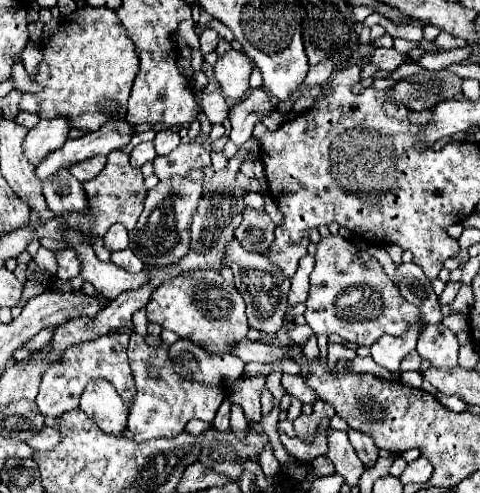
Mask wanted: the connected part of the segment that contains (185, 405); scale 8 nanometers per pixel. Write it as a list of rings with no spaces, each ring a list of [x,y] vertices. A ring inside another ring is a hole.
[[[131,333],[129,363],[131,363],[131,371],[137,385],[137,395],[133,405],[129,407],[129,431],[133,433],[135,441],[147,441],[157,437],[171,439],[171,435],[181,435],[187,421],[191,419],[201,419],[205,423],[211,423],[215,417],[215,411],[225,399],[223,387],[209,387],[209,385],[181,379],[173,371],[167,351],[169,347],[165,343],[161,343],[155,349],[155,347],[149,347],[139,333]],[[149,369],[153,369],[159,377],[157,379],[149,377]]]

